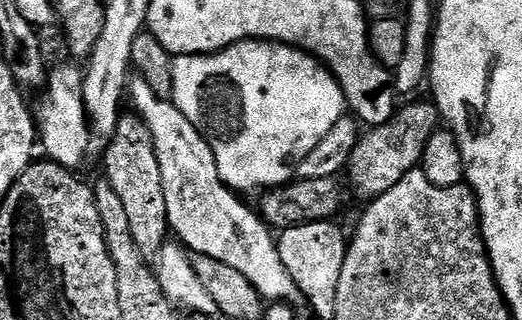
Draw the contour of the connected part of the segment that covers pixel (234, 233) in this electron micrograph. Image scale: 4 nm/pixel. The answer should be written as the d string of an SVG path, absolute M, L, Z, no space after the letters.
M135 76L128 85L129 100L134 100L133 112L141 117L143 123L154 140L156 159L160 163L160 179L164 179L164 203L168 203L168 223L170 233L175 237L191 254L212 255L212 259L220 259L220 263L228 263L228 267L240 271L252 287L266 303L298 303L302 301L302 293L292 283L292 275L284 268L280 260L280 251L275 234L271 226L262 220L257 212L254 213L241 201L235 190L229 189L220 179L220 171L216 167L216 159L212 155L212 147L207 143L206 138L184 119L184 115L174 104L173 100L160 97L144 83L144 79Z

